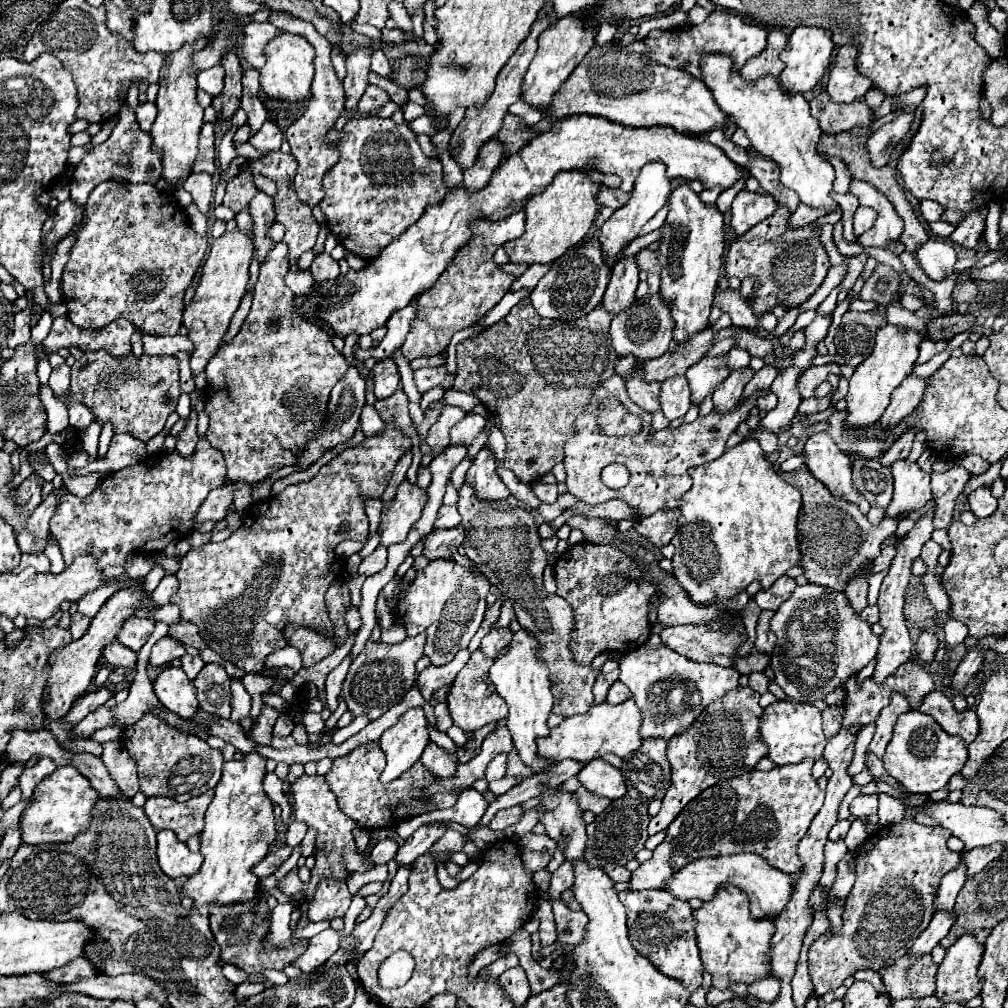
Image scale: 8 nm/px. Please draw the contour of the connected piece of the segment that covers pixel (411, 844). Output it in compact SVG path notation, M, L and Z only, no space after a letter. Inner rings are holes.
M431 823L431 825L423 825L419 827L411 837L405 839L405 843L399 847L395 861L397 867L407 867L411 865L419 855L427 853L431 849L431 845L441 839L445 833L445 827L441 823Z

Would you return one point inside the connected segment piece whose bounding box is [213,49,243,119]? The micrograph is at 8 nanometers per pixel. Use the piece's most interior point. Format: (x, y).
(226, 104)

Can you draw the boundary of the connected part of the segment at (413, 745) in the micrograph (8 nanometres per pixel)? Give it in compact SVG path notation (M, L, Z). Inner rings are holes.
M421 707L405 711L401 719L381 735L381 749L387 761L417 761L427 743L429 731Z

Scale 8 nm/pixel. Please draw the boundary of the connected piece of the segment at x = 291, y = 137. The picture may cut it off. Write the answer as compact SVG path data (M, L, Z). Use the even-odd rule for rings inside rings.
M273 11L271 15L271 23L275 27L279 27L281 31L289 31L293 35L303 35L315 49L315 57L317 57L317 63L315 63L315 77L313 77L313 85L311 85L311 97L309 97L309 103L307 103L307 111L287 129L285 133L285 139L287 143L291 145L291 153L293 157L297 159L299 163L299 169L297 169L297 175L295 175L295 191L299 195L299 199L309 205L309 207L315 207L321 203L321 199L325 197L325 191L321 187L323 183L323 177L325 173L337 163L339 159L339 151L333 149L329 143L323 143L325 135L333 129L333 125L337 123L337 119L341 117L343 109L345 109L345 93L343 93L343 87L341 87L341 81L337 79L335 71L333 71L333 65L331 65L331 43L321 37L315 27L307 21L301 21L301 19L295 19L291 17L289 13L279 13L279 11Z

